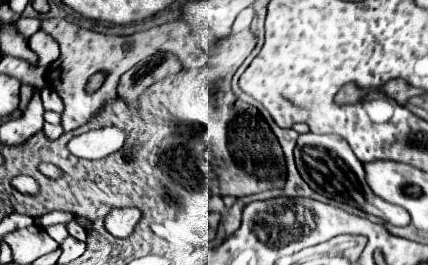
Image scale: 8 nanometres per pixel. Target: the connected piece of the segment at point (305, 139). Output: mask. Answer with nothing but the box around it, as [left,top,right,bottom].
[295,134,411,226]

